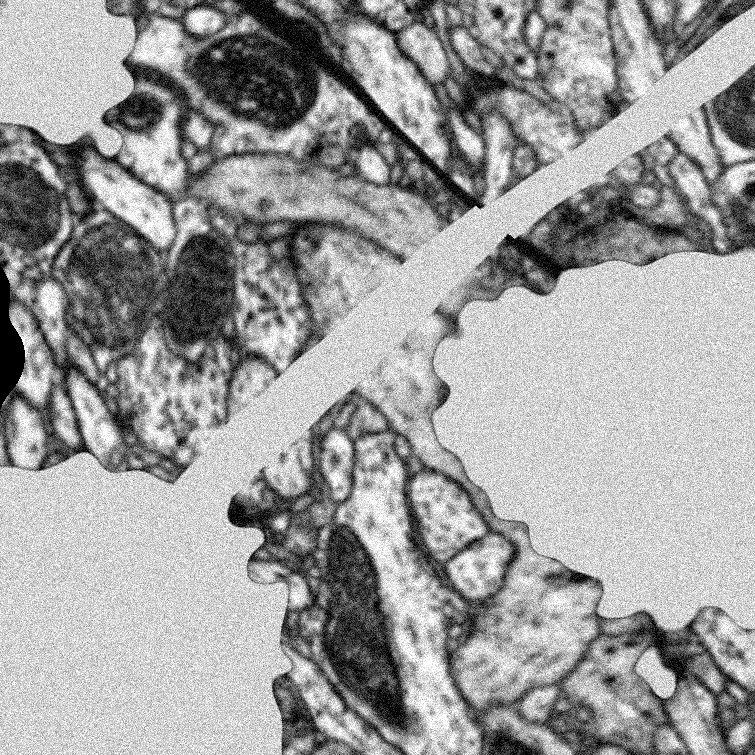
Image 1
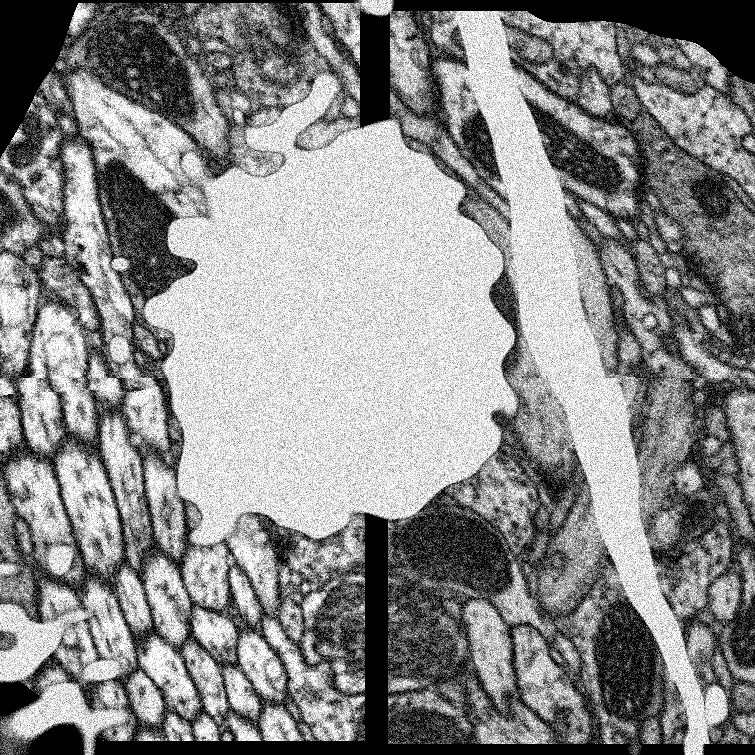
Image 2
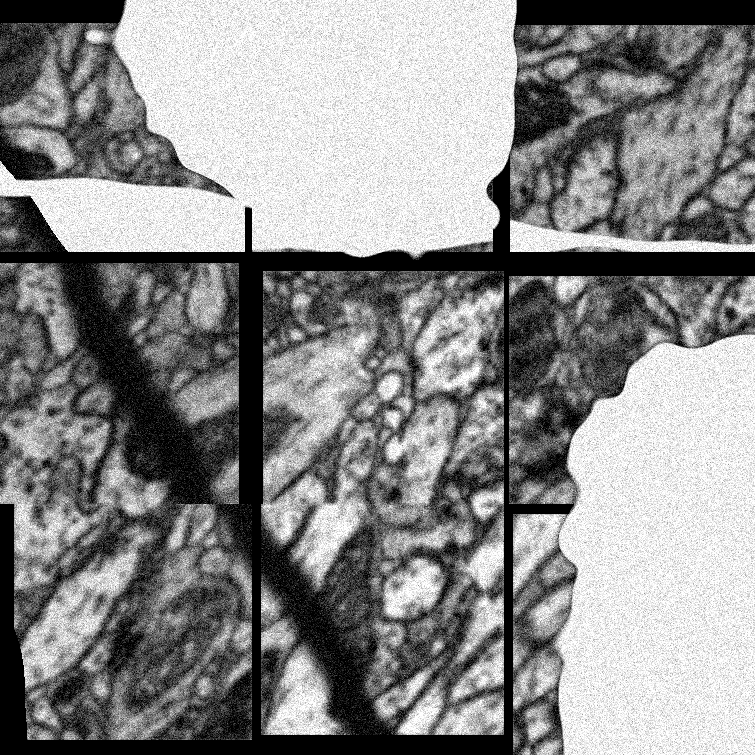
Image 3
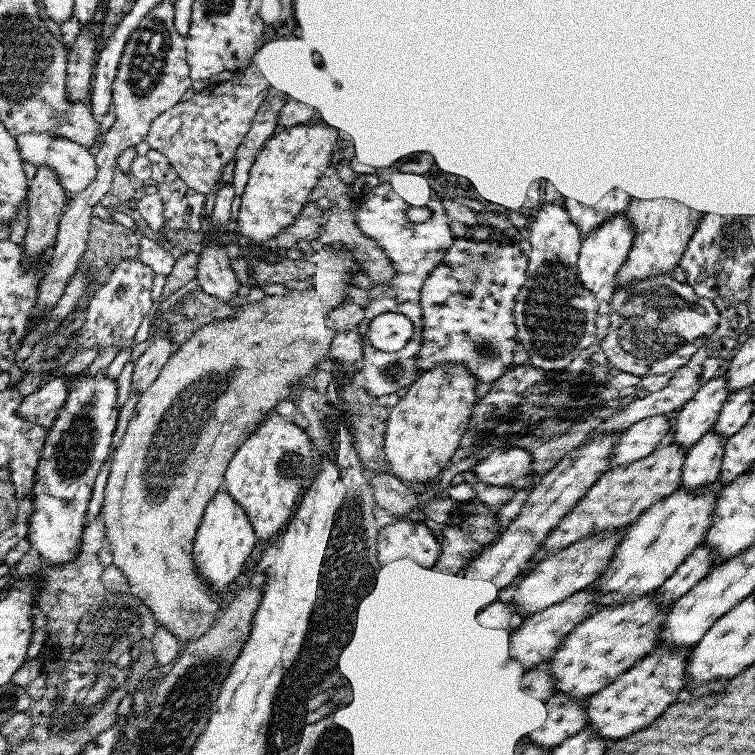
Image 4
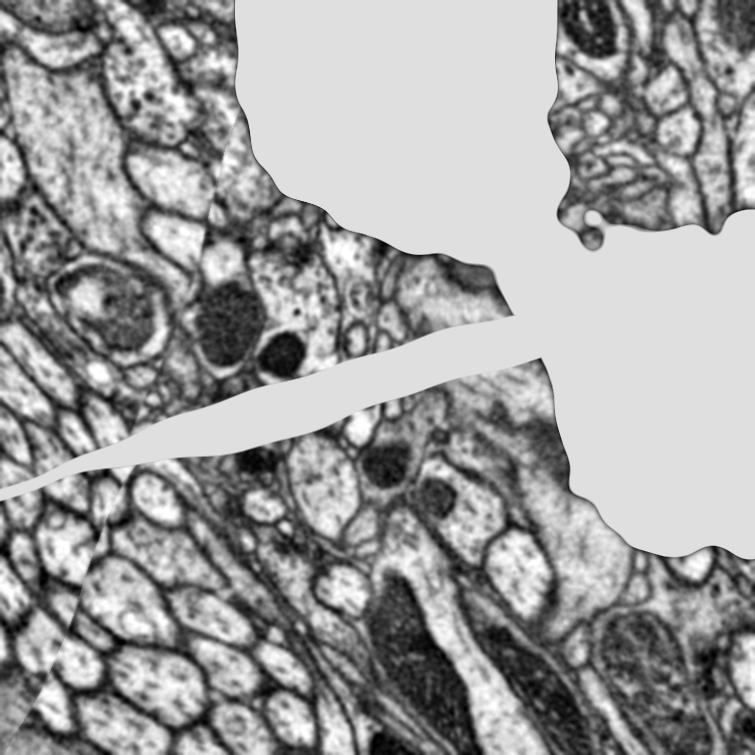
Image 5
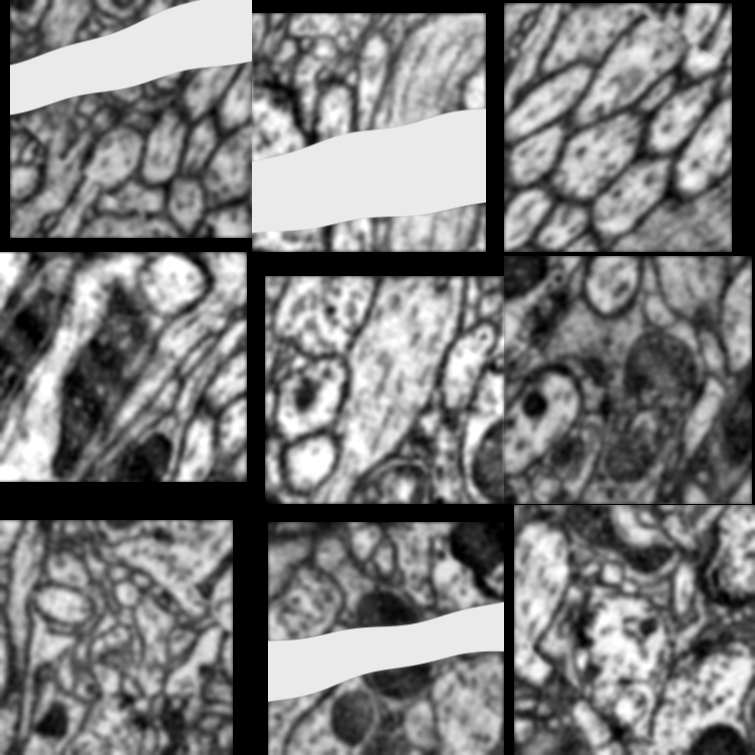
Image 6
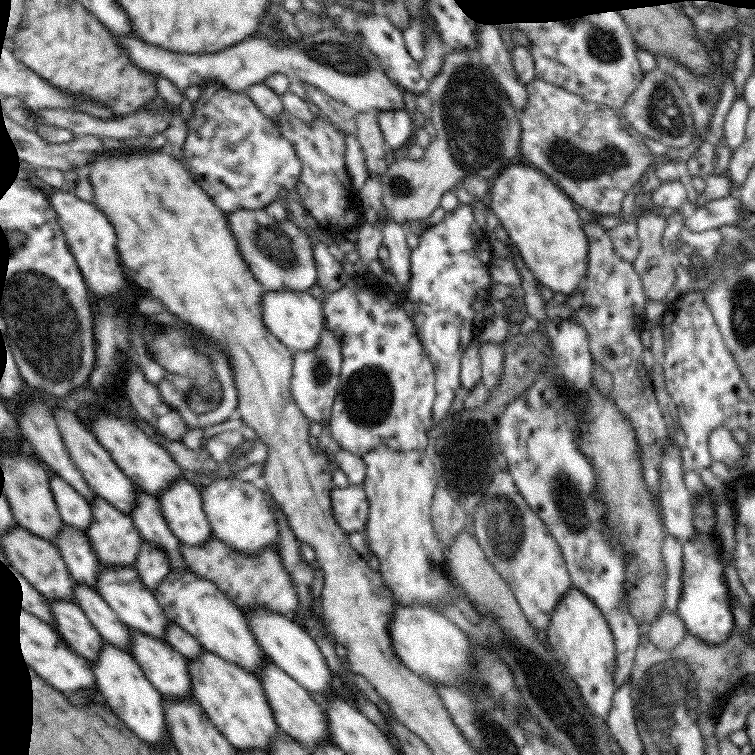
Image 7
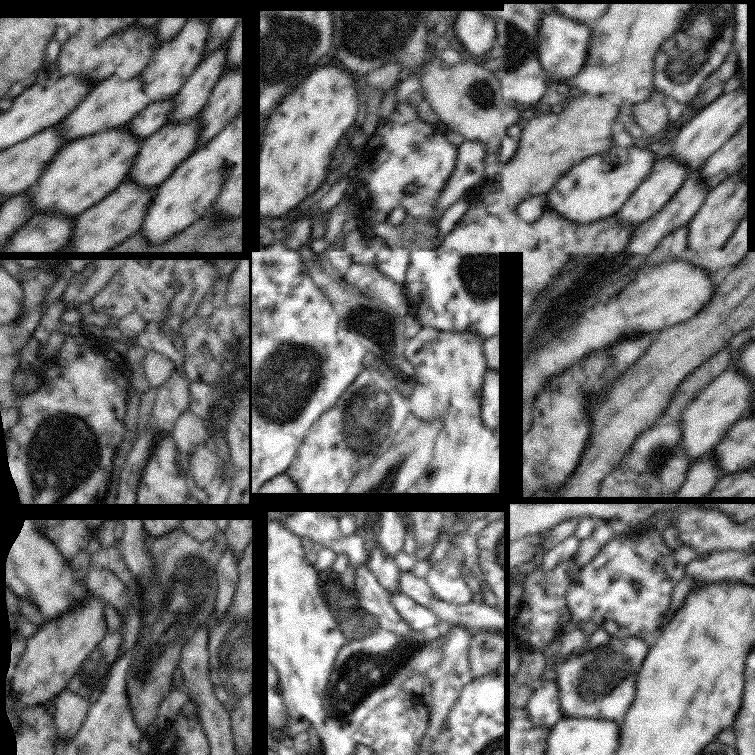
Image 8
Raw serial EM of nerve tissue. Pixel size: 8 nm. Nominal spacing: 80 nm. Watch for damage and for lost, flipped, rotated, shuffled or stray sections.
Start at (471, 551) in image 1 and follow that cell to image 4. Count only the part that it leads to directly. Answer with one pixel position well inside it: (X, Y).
(226, 537)

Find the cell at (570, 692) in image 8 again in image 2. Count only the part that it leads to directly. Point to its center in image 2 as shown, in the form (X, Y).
(548, 691)

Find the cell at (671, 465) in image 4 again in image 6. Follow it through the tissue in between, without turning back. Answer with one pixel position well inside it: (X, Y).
(587, 32)

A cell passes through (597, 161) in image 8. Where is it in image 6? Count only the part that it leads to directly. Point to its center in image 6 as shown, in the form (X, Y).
(115, 156)

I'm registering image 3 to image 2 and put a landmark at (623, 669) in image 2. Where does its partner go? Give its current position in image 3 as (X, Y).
(523, 113)

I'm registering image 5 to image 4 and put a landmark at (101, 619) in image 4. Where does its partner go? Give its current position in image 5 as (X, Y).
(647, 634)

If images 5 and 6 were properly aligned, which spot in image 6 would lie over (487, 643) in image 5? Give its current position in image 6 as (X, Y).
(38, 334)

